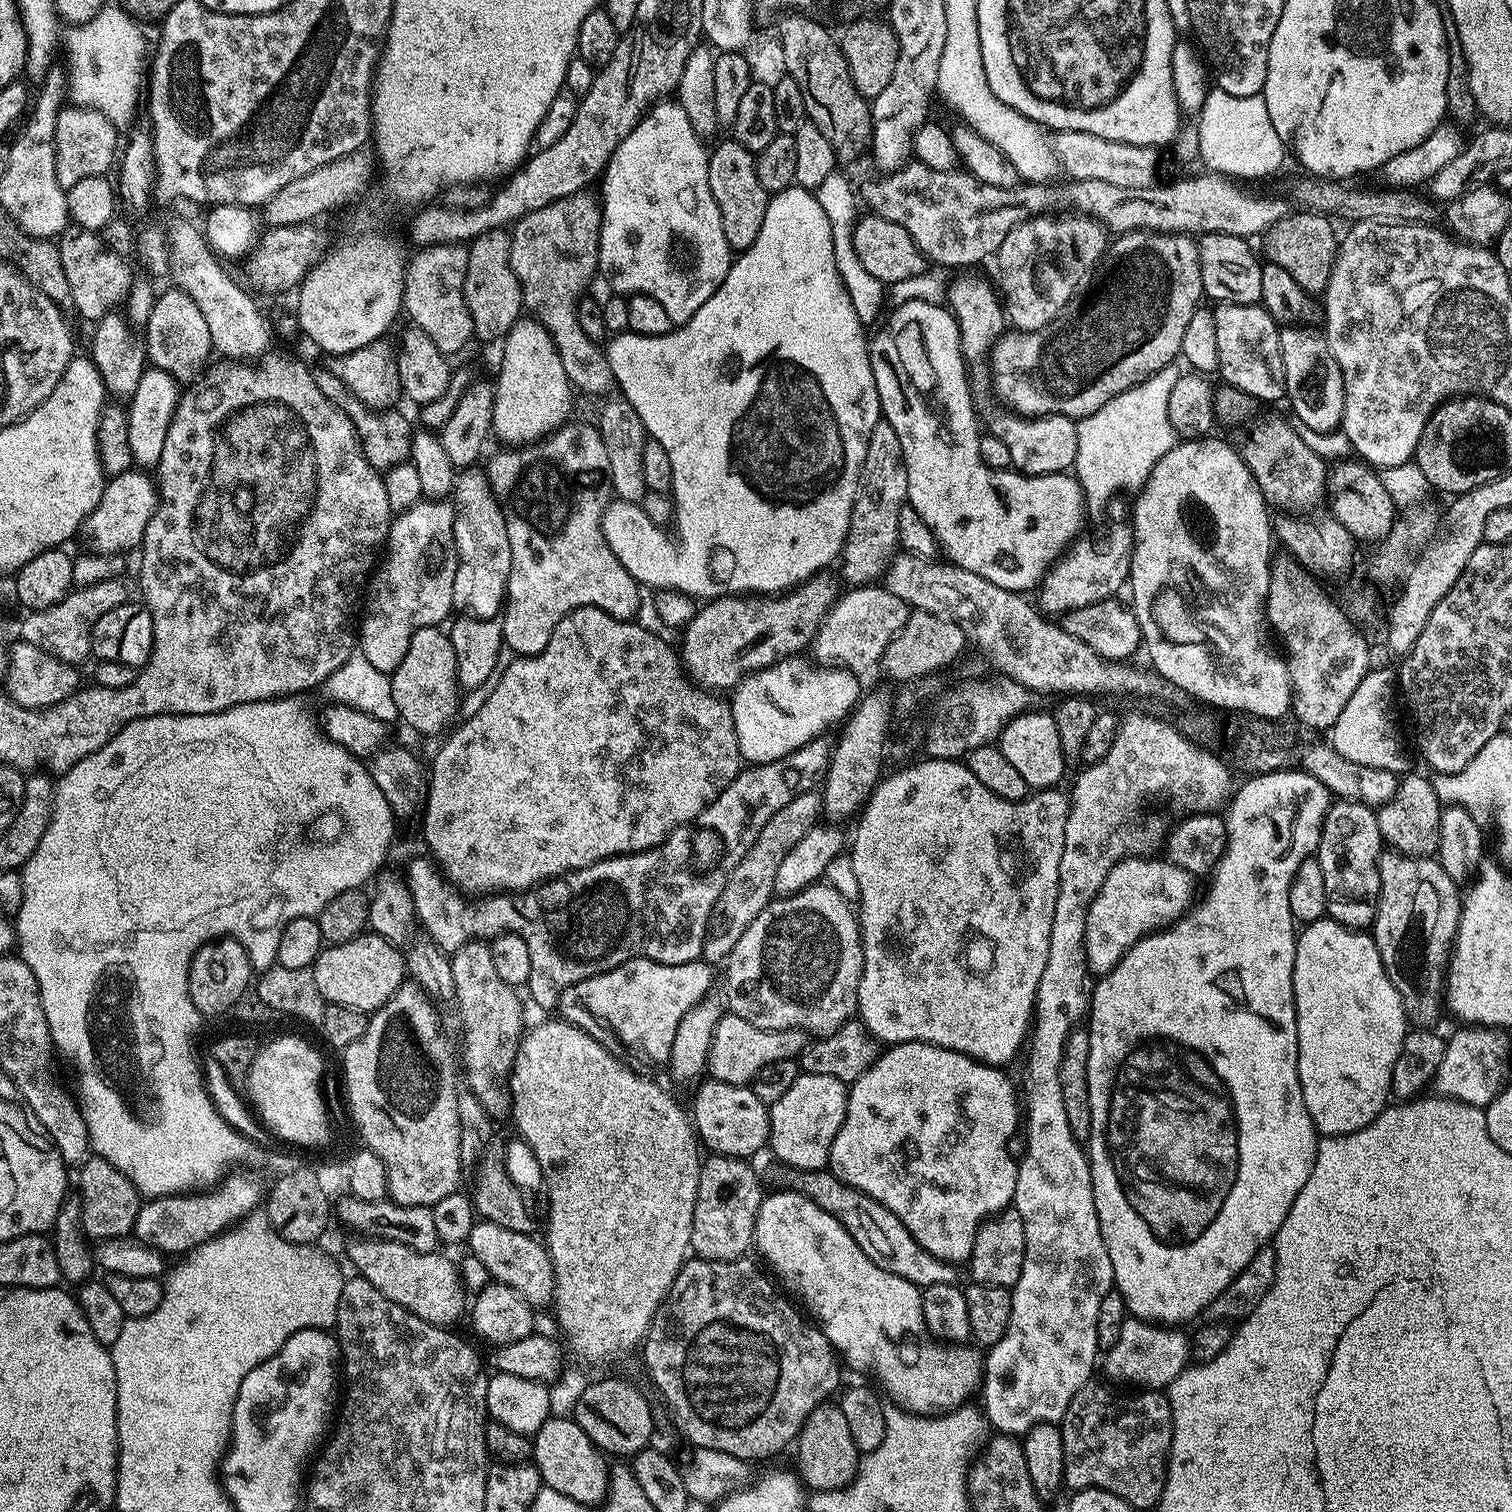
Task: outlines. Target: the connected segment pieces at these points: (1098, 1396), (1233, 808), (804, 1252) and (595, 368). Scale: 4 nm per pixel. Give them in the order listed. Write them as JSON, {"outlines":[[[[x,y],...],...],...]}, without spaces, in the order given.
{"outlines":[[[[1093,1378],[1074,1394],[1066,1414],[1058,1425],[1064,1447],[1064,1488],[1081,1492],[1087,1488],[1106,1490],[1133,1510],[1140,1508],[1155,1509],[1168,1477],[1168,1451],[1172,1449],[1172,1411],[1167,1395],[1160,1390],[1140,1390],[1137,1396],[1123,1396],[1111,1388],[1113,1385],[1099,1384]]],[[[1277,770],[1274,772],[1261,772],[1247,777],[1244,785],[1235,789],[1226,811],[1226,847],[1220,856],[1220,860],[1210,873],[1212,881],[1208,884],[1208,893],[1204,897],[1197,899],[1195,903],[1175,922],[1167,925],[1163,930],[1156,930],[1151,934],[1145,934],[1133,948],[1125,952],[1124,957],[1110,970],[1105,976],[1099,977],[1095,981],[1094,987],[1090,992],[1090,1011],[1086,1016],[1086,1027],[1090,1038],[1090,1062],[1088,1063],[1088,1089],[1090,1090],[1090,1130],[1086,1141],[1086,1155],[1090,1166],[1090,1178],[1092,1179],[1092,1189],[1094,1190],[1094,1210],[1098,1210],[1098,1222],[1102,1230],[1102,1238],[1106,1242],[1106,1250],[1110,1254],[1110,1262],[1114,1270],[1115,1291],[1122,1294],[1124,1305],[1129,1313],[1137,1320],[1147,1320],[1150,1324],[1161,1326],[1184,1326],[1187,1320],[1192,1320],[1195,1316],[1199,1317],[1226,1286],[1238,1276],[1242,1270],[1258,1254],[1258,1250],[1269,1247],[1273,1243],[1277,1230],[1286,1222],[1286,1214],[1290,1214],[1290,1206],[1294,1206],[1294,1198],[1298,1198],[1298,1193],[1302,1191],[1302,1186],[1306,1186],[1306,1178],[1310,1178],[1312,1163],[1316,1157],[1316,1145],[1318,1143],[1318,1133],[1312,1124],[1310,1114],[1306,1110],[1306,1102],[1302,1098],[1302,1086],[1298,1082],[1298,1022],[1296,1021],[1296,1003],[1294,1002],[1294,954],[1296,953],[1296,937],[1298,935],[1298,925],[1290,914],[1290,882],[1294,882],[1294,874],[1298,866],[1302,866],[1304,860],[1309,859],[1315,853],[1316,847],[1320,844],[1320,835],[1324,819],[1328,813],[1330,803],[1330,793],[1318,778],[1303,770],[1288,772],[1289,770]]],[[[769,1191],[765,1195],[756,1215],[754,1248],[764,1255],[763,1263],[768,1263],[776,1271],[775,1279],[793,1297],[804,1299],[803,1307],[806,1312],[808,1307],[809,1312],[807,1315],[832,1343],[839,1359],[860,1372],[872,1367],[881,1386],[888,1391],[887,1399],[891,1403],[906,1412],[939,1414],[967,1405],[975,1392],[977,1395],[982,1384],[981,1353],[947,1352],[944,1348],[932,1346],[928,1342],[930,1333],[924,1322],[924,1298],[920,1287],[914,1282],[906,1282],[906,1278],[898,1278],[898,1274],[890,1274],[880,1266],[874,1266],[874,1262],[862,1254],[858,1242],[850,1238],[842,1222],[826,1214],[826,1210],[805,1196],[803,1191]]],[[[588,195],[567,196],[511,225],[510,264],[523,292],[524,309],[550,335],[569,383],[577,391],[605,395],[613,383],[607,353],[583,333],[576,310],[584,287],[599,269],[599,205],[595,195]]]]}

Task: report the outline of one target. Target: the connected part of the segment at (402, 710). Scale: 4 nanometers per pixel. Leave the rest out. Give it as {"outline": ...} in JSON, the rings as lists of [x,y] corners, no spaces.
{"outline":[[[439,627],[423,628],[415,632],[410,638],[406,656],[392,671],[390,679],[399,719],[405,720],[414,731],[425,732],[428,736],[442,731],[451,722],[456,704],[458,708],[456,659],[454,646],[448,640],[448,632]]]}

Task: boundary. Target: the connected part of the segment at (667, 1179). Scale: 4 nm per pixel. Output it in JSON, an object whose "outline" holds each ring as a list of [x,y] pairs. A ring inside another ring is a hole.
{"outline":[[[548,1020],[548,1021],[546,1021],[546,1022],[545,1022],[545,1024],[540,1024],[540,1025],[538,1025],[538,1026],[537,1026],[537,1028],[532,1028],[532,1029],[531,1029],[531,1028],[532,1028],[532,1027],[529,1027],[529,1028],[528,1028],[528,1029],[527,1029],[527,1031],[525,1031],[525,1032],[524,1032],[524,1033],[523,1033],[523,1035],[521,1035],[521,1037],[520,1037],[520,1044],[519,1044],[519,1045],[518,1045],[518,1046],[517,1046],[517,1050],[516,1050],[516,1057],[515,1057],[515,1058],[514,1058],[514,1060],[513,1060],[513,1062],[512,1062],[512,1070],[511,1070],[511,1072],[509,1072],[509,1073],[508,1073],[508,1079],[507,1079],[507,1081],[506,1081],[506,1088],[507,1088],[507,1091],[508,1091],[508,1092],[509,1092],[509,1093],[510,1093],[510,1092],[511,1092],[511,1091],[512,1091],[512,1120],[513,1120],[513,1122],[514,1122],[514,1123],[516,1123],[516,1132],[517,1132],[517,1134],[518,1134],[518,1135],[520,1135],[520,1136],[521,1136],[521,1138],[522,1138],[522,1139],[524,1139],[524,1140],[525,1140],[525,1142],[526,1142],[526,1143],[528,1143],[528,1148],[529,1148],[529,1150],[530,1150],[530,1151],[532,1151],[532,1156],[533,1156],[533,1158],[534,1158],[534,1159],[536,1159],[536,1164],[537,1164],[537,1166],[538,1166],[538,1167],[540,1167],[540,1176],[541,1176],[541,1178],[542,1178],[542,1179],[544,1179],[544,1188],[545,1188],[545,1190],[546,1190],[546,1191],[548,1191],[548,1233],[546,1233],[546,1234],[545,1234],[545,1236],[542,1236],[542,1240],[543,1240],[543,1243],[544,1243],[544,1244],[545,1244],[545,1245],[546,1245],[546,1249],[547,1249],[547,1251],[548,1251],[548,1258],[549,1258],[549,1260],[550,1260],[550,1262],[551,1262],[551,1263],[552,1263],[552,1304],[553,1304],[553,1305],[554,1305],[554,1309],[555,1309],[555,1308],[556,1308],[556,1324],[557,1324],[557,1326],[558,1326],[558,1327],[560,1327],[560,1332],[561,1332],[561,1334],[562,1334],[562,1335],[564,1335],[564,1340],[565,1340],[565,1341],[564,1341],[564,1340],[563,1340],[563,1343],[564,1343],[564,1344],[565,1344],[565,1345],[566,1345],[566,1348],[567,1348],[567,1344],[566,1344],[566,1343],[568,1343],[568,1348],[569,1348],[569,1350],[570,1350],[570,1351],[572,1351],[572,1352],[573,1352],[573,1354],[574,1354],[574,1355],[576,1355],[576,1356],[577,1356],[577,1358],[578,1358],[578,1359],[580,1359],[580,1360],[581,1360],[581,1362],[582,1362],[582,1363],[584,1363],[584,1364],[612,1364],[612,1363],[614,1363],[614,1362],[615,1362],[615,1360],[616,1360],[616,1359],[618,1359],[618,1358],[619,1358],[619,1356],[624,1356],[624,1355],[626,1355],[626,1354],[627,1354],[627,1352],[628,1352],[628,1351],[630,1351],[630,1350],[631,1350],[631,1348],[632,1348],[632,1347],[634,1347],[634,1346],[635,1346],[635,1344],[636,1344],[636,1347],[637,1347],[637,1345],[639,1345],[639,1344],[640,1344],[640,1343],[641,1343],[641,1341],[643,1341],[643,1339],[644,1339],[644,1337],[645,1337],[645,1336],[647,1336],[647,1335],[648,1335],[648,1328],[649,1328],[649,1326],[651,1326],[651,1325],[652,1325],[652,1319],[653,1319],[653,1318],[654,1318],[654,1314],[655,1314],[655,1313],[656,1313],[656,1312],[657,1312],[657,1310],[659,1310],[659,1308],[660,1308],[660,1304],[661,1304],[661,1302],[663,1302],[663,1301],[664,1301],[664,1297],[665,1297],[665,1296],[667,1296],[667,1295],[668,1295],[668,1291],[669,1291],[669,1290],[670,1290],[670,1286],[671,1286],[671,1285],[672,1285],[672,1283],[673,1283],[673,1282],[674,1282],[674,1278],[675,1278],[675,1277],[676,1277],[676,1275],[677,1275],[677,1274],[679,1274],[679,1273],[680,1273],[680,1268],[681,1268],[681,1267],[682,1267],[682,1266],[683,1266],[683,1264],[684,1264],[684,1261],[685,1261],[685,1260],[687,1260],[687,1259],[689,1259],[689,1256],[690,1256],[690,1249],[691,1249],[691,1247],[692,1247],[692,1223],[693,1223],[693,1222],[694,1222],[694,1202],[695,1202],[695,1201],[696,1201],[696,1195],[697,1195],[697,1194],[698,1194],[698,1178],[699,1178],[699,1177],[700,1177],[700,1166],[701,1166],[701,1163],[702,1163],[702,1155],[701,1155],[701,1156],[700,1156],[700,1152],[701,1152],[701,1153],[702,1153],[702,1148],[701,1148],[701,1145],[700,1145],[700,1144],[699,1144],[699,1143],[698,1143],[698,1137],[697,1137],[697,1135],[696,1135],[696,1133],[695,1133],[695,1131],[694,1131],[694,1129],[693,1129],[693,1127],[692,1127],[692,1122],[691,1122],[691,1119],[690,1119],[690,1116],[689,1116],[689,1113],[688,1113],[688,1112],[687,1112],[687,1111],[686,1111],[686,1108],[685,1108],[685,1105],[684,1105],[684,1108],[683,1108],[683,1106],[682,1106],[682,1105],[680,1105],[680,1104],[679,1104],[679,1102],[678,1102],[678,1101],[676,1101],[676,1100],[675,1100],[675,1098],[674,1098],[674,1097],[672,1097],[672,1096],[671,1096],[671,1094],[670,1094],[670,1093],[668,1093],[668,1092],[667,1092],[667,1090],[666,1090],[666,1089],[664,1089],[664,1088],[663,1088],[663,1086],[662,1086],[662,1085],[660,1085],[660,1084],[655,1084],[655,1082],[654,1082],[654,1081],[652,1081],[652,1080],[647,1080],[647,1079],[648,1079],[648,1078],[649,1078],[649,1077],[648,1077],[648,1076],[647,1076],[647,1075],[644,1075],[644,1074],[641,1074],[641,1073],[639,1073],[639,1072],[637,1072],[637,1071],[636,1071],[636,1069],[635,1069],[635,1068],[630,1068],[630,1067],[628,1067],[628,1065],[627,1065],[627,1064],[625,1064],[625,1063],[624,1063],[624,1061],[622,1061],[622,1060],[620,1060],[620,1059],[618,1059],[618,1057],[616,1057],[616,1056],[615,1056],[615,1055],[614,1055],[614,1054],[613,1054],[613,1053],[612,1053],[612,1052],[611,1052],[611,1051],[610,1051],[610,1050],[606,1050],[606,1049],[605,1049],[605,1048],[604,1048],[604,1047],[602,1047],[602,1046],[601,1046],[601,1045],[600,1045],[600,1044],[599,1044],[599,1043],[598,1043],[598,1042],[597,1042],[597,1040],[596,1040],[596,1039],[595,1039],[595,1038],[593,1038],[593,1036],[591,1036],[591,1035],[590,1035],[590,1034],[586,1034],[586,1033],[585,1033],[585,1032],[584,1032],[584,1031],[582,1031],[582,1029],[580,1029],[580,1025],[579,1025],[579,1023],[576,1023],[576,1022],[573,1022],[573,1024],[567,1024],[567,1022],[566,1022],[566,1021],[564,1021],[564,1020]]]}

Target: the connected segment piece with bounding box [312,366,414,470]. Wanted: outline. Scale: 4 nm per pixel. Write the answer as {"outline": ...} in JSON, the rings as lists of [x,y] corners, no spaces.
{"outline":[[[326,366],[313,367],[312,377],[314,382],[318,382],[318,390],[322,390],[322,394],[326,394],[328,401],[335,408],[341,408],[350,418],[356,436],[360,439],[366,462],[370,462],[372,468],[387,470],[405,463],[411,457],[414,428],[408,425],[408,420],[402,413],[395,412],[397,410],[395,407],[389,406],[383,410],[369,408],[350,391],[346,382],[342,382],[342,378],[338,378]]]}

